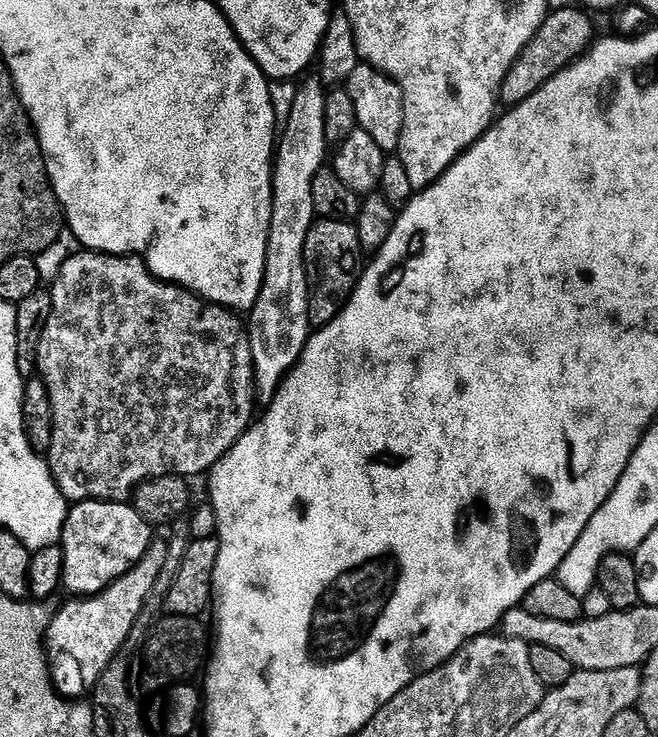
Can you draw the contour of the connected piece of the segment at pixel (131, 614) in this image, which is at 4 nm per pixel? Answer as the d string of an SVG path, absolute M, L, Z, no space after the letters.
M153 539L144 559L139 560L125 576L117 578L97 596L69 599L69 604L61 607L52 617L46 633L47 643L76 660L80 676L88 686L95 685L106 666L119 657L126 638L130 638L134 622L146 602L146 594L154 590L154 582L158 582L158 574L162 574L162 566L166 566L168 546L167 539Z

